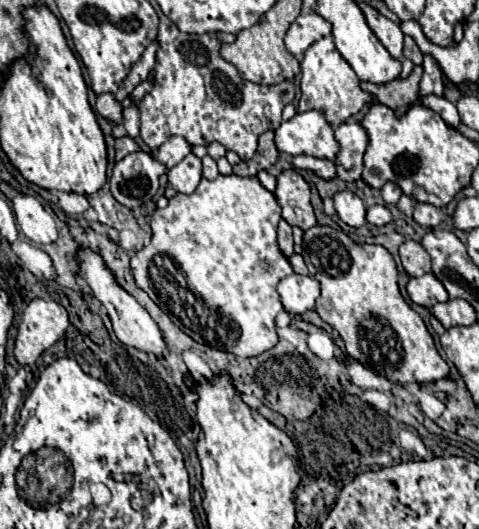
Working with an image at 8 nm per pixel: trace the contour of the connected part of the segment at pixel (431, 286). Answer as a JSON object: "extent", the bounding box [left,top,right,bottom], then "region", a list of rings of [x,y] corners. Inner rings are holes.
{"extent":[408,272,448,308],"region":[[[432,272],[424,274],[420,278],[410,278],[408,296],[412,302],[416,302],[418,306],[424,306],[424,308],[432,308],[438,302],[448,300],[446,288],[440,284],[440,280],[436,280],[436,276]]]}

